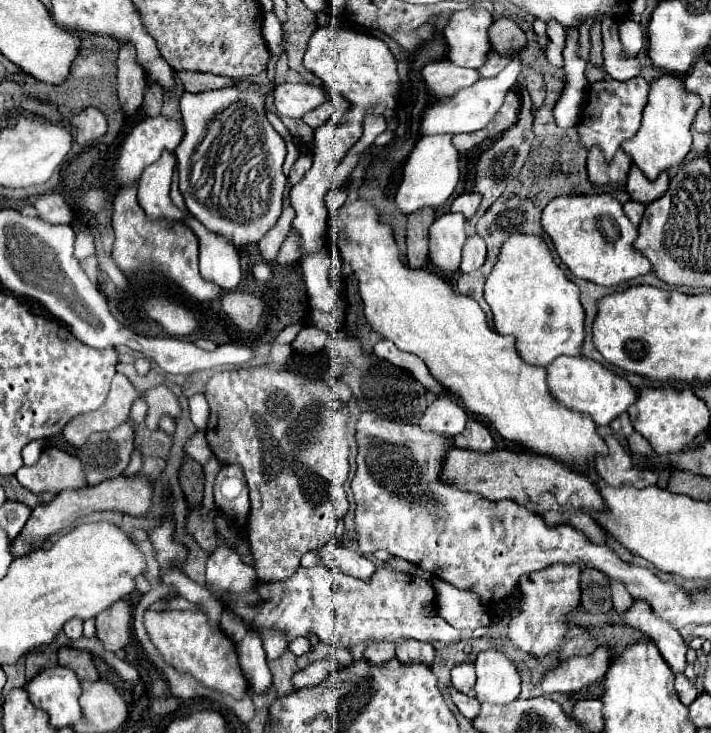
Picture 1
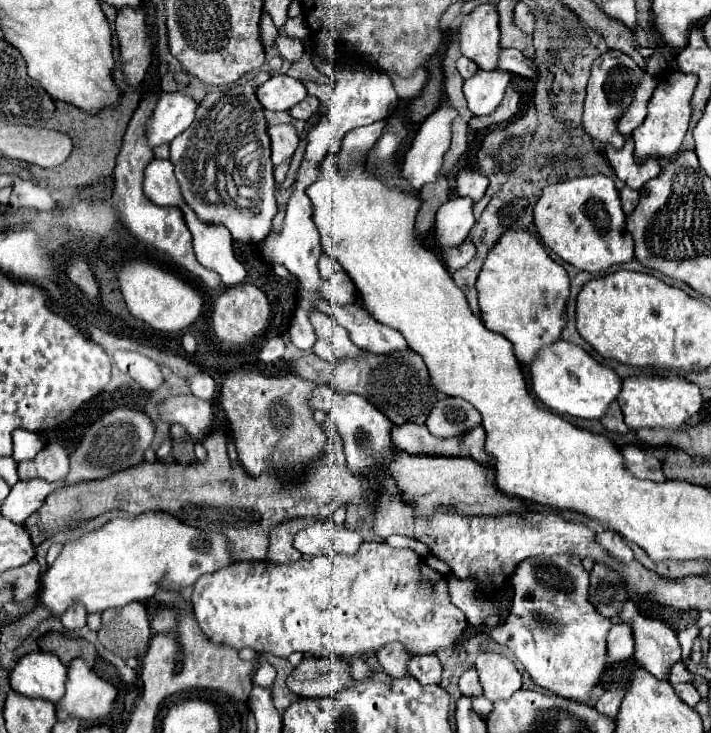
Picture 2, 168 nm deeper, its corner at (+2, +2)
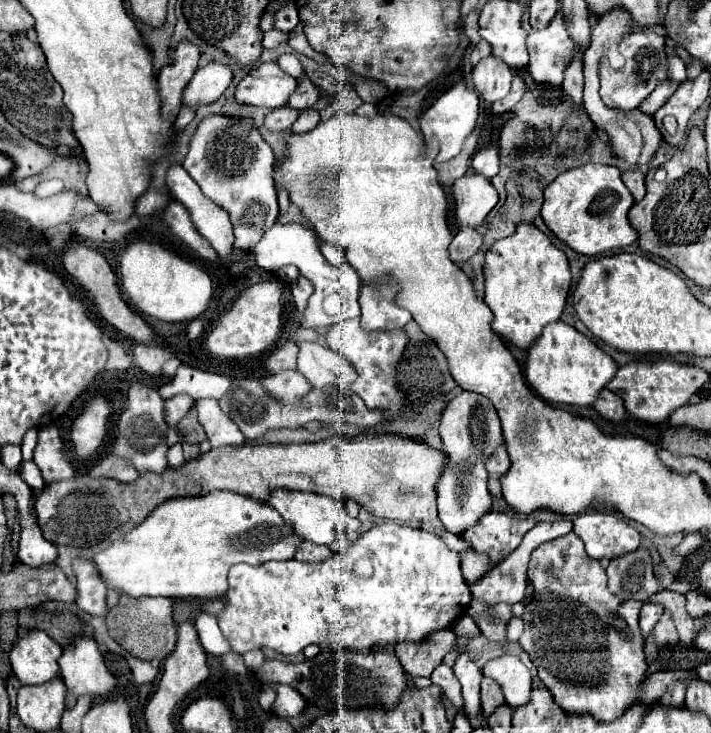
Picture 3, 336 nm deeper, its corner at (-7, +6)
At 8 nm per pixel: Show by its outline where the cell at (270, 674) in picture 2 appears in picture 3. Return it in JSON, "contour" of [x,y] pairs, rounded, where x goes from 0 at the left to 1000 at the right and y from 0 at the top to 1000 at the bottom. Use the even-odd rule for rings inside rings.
{"contour":[[[376,932],[387,945],[390,945],[390,954],[387,954],[387,962],[384,962],[384,970],[395,978],[415,978],[426,970],[429,965],[429,954],[406,935],[398,935],[398,932]]]}

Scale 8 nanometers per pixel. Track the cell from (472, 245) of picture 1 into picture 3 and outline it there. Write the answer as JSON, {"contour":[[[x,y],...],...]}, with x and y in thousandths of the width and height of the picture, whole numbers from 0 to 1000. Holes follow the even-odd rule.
{"contour":[[[651,310],[646,312],[646,318],[637,323],[634,334],[632,334],[632,348],[634,348],[634,356],[640,362],[648,362],[654,356],[660,356],[679,334],[679,321],[668,312],[660,312],[660,310]]]}

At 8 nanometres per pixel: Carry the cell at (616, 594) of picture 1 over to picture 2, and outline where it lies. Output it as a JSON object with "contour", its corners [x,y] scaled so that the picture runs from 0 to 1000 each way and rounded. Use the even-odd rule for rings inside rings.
{"contour":[[[880,820],[872,842],[892,858],[895,902],[923,926],[940,929],[940,915],[956,902],[956,877],[948,858],[931,847],[903,842],[889,820]]]}

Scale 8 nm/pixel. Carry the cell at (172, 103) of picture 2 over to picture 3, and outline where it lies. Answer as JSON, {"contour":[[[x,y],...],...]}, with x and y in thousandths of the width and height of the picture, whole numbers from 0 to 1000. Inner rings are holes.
{"contour":[[[294,86],[291,91],[280,94],[271,108],[266,111],[266,116],[257,121],[257,146],[266,149],[280,149],[288,146],[300,138],[305,138],[314,124],[322,119],[328,105],[325,89],[316,86]]]}

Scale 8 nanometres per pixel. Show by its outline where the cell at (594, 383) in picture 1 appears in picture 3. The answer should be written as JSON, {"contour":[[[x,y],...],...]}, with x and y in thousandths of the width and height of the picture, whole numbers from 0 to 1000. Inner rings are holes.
{"contour":[[[783,438],[767,446],[752,473],[744,476],[738,512],[750,531],[772,550],[831,555],[842,544],[854,523],[865,514],[868,503],[868,495],[851,479],[845,479],[828,460],[817,457],[803,443]]]}

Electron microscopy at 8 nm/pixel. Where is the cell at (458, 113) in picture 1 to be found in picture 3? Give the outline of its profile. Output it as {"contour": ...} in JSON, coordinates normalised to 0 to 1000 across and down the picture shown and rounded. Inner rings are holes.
{"contour":[[[699,78],[679,80],[677,86],[671,86],[671,91],[665,91],[668,121],[685,141],[696,141],[713,132],[719,121],[719,108],[719,94]]]}

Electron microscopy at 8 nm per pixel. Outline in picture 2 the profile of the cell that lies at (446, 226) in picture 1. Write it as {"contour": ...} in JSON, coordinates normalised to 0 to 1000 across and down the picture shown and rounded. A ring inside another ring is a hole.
{"contour":[[[636,269],[613,291],[613,332],[619,337],[647,334],[667,310],[664,271]]]}

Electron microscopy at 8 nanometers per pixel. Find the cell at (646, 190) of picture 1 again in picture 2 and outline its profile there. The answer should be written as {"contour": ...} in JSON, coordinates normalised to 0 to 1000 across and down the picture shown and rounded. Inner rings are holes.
{"contour":[[[883,187],[878,192],[878,201],[866,206],[864,201],[850,201],[850,211],[858,220],[866,239],[889,258],[903,258],[906,250],[917,241],[928,239],[928,225],[923,214],[909,214],[906,220],[897,220],[892,214],[892,192]]]}

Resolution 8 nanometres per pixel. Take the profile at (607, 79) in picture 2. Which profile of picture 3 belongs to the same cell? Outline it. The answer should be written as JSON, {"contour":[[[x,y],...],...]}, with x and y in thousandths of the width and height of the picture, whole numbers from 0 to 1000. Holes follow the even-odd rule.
{"contour":[[[885,45],[879,48],[857,72],[845,80],[845,135],[859,149],[873,149],[885,154],[887,149],[896,149],[910,130],[930,113],[935,105],[935,70],[932,70],[932,50],[921,45]]]}

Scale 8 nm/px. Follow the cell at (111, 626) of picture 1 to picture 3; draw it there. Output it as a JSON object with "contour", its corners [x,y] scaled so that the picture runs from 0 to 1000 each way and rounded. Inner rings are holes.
{"contour":[[[170,812],[167,823],[150,836],[153,866],[193,899],[229,902],[243,888],[243,880],[249,874],[249,855],[241,844],[241,834],[243,834],[243,820],[232,814],[187,817],[187,814]]]}

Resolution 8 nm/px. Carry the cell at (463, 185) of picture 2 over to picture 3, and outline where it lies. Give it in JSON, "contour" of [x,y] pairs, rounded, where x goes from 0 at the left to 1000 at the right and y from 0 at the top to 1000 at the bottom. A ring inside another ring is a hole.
{"contour":[[[691,195],[668,209],[662,228],[668,236],[679,239],[682,244],[693,244],[702,236],[702,211],[699,211],[699,195]]]}

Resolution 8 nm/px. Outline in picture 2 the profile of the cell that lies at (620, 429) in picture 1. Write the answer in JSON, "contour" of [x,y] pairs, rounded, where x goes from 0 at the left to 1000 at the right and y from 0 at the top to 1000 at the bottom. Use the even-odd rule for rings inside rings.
{"contour":[[[864,547],[861,555],[855,555],[855,561],[850,563],[850,572],[844,572],[847,580],[855,585],[855,588],[866,588],[866,591],[880,591],[883,583],[878,577],[878,566],[872,561],[872,553]]]}

